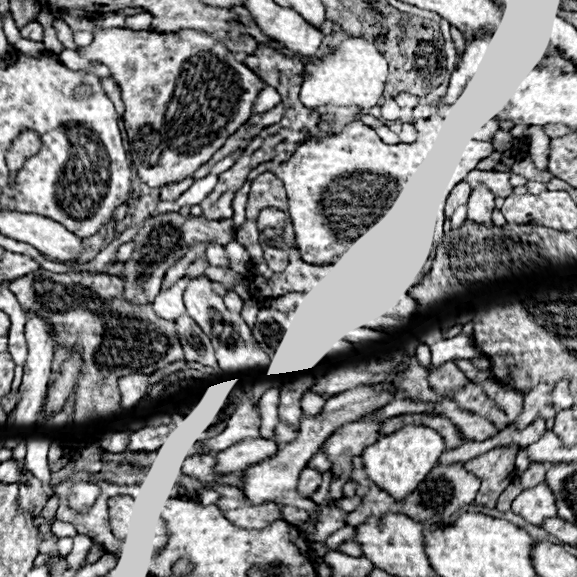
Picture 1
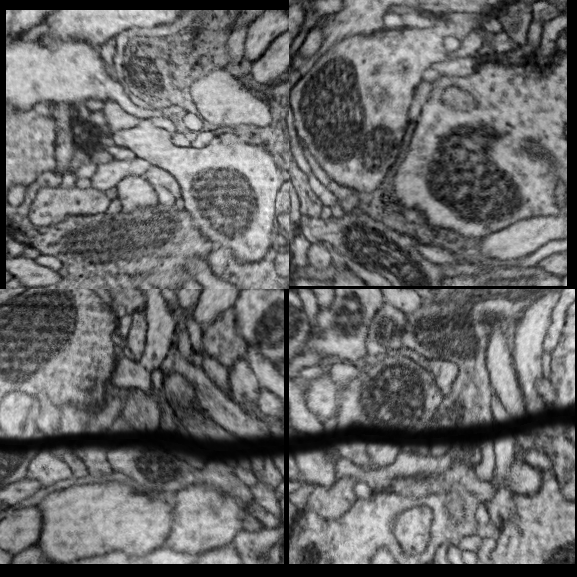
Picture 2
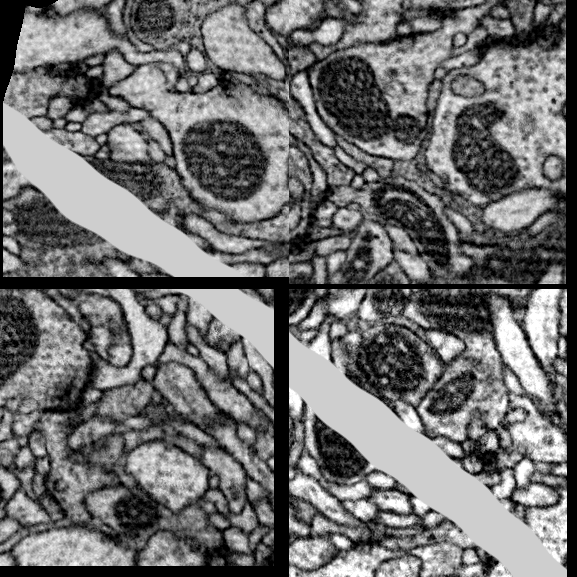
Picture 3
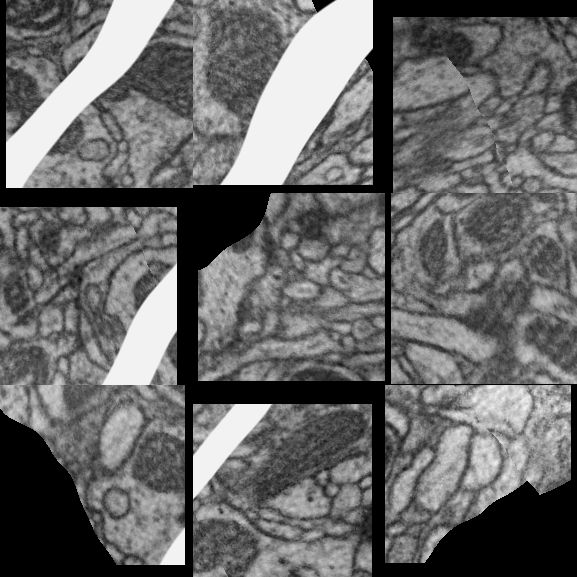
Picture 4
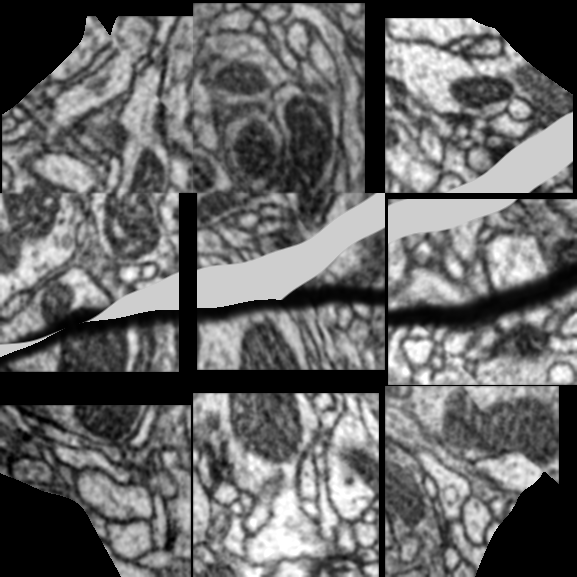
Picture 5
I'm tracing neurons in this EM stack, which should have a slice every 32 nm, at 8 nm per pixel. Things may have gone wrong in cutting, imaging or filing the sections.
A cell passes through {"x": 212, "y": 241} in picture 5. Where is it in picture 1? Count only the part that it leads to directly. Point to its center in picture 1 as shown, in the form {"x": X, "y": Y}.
{"x": 216, "y": 256}

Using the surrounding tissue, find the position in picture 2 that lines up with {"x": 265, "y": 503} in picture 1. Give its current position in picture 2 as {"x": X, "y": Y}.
{"x": 321, "y": 490}

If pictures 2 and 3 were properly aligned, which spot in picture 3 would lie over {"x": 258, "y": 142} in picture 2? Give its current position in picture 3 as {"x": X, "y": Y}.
{"x": 267, "y": 95}

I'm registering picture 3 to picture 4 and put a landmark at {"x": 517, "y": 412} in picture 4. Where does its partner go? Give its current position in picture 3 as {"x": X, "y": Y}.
{"x": 221, "y": 24}

